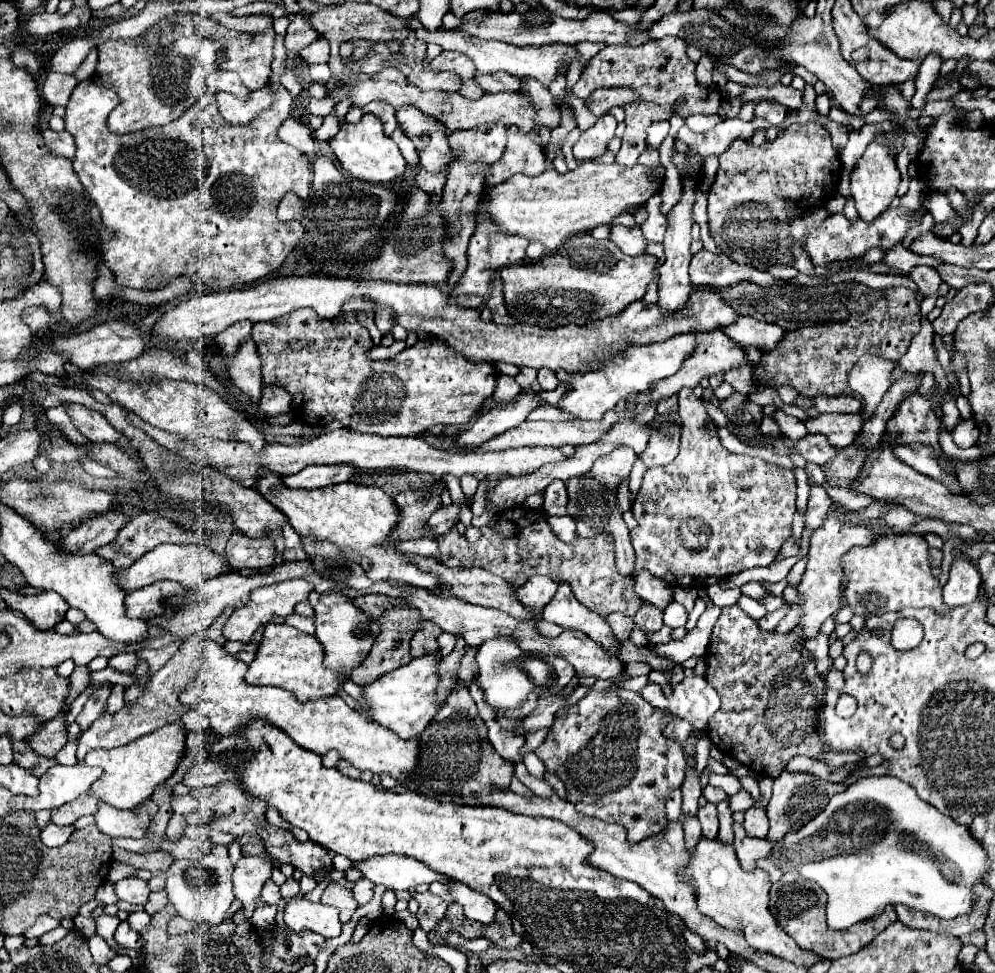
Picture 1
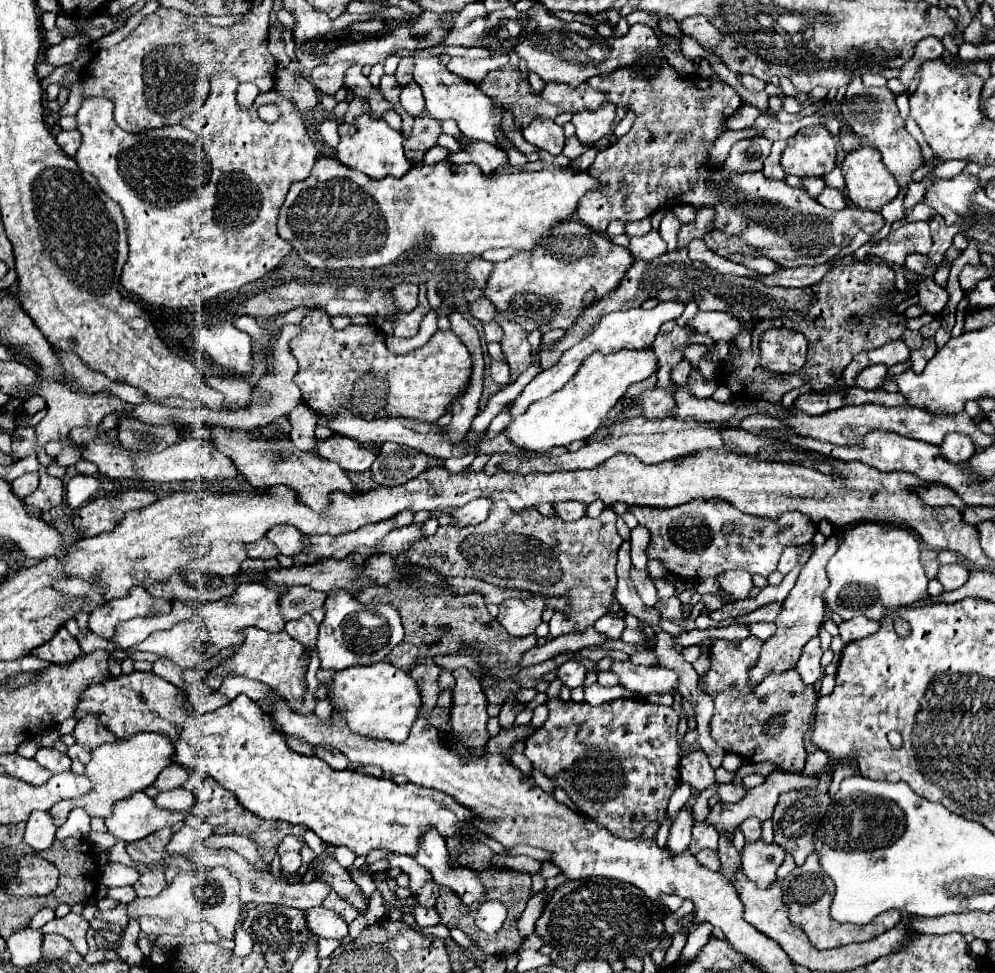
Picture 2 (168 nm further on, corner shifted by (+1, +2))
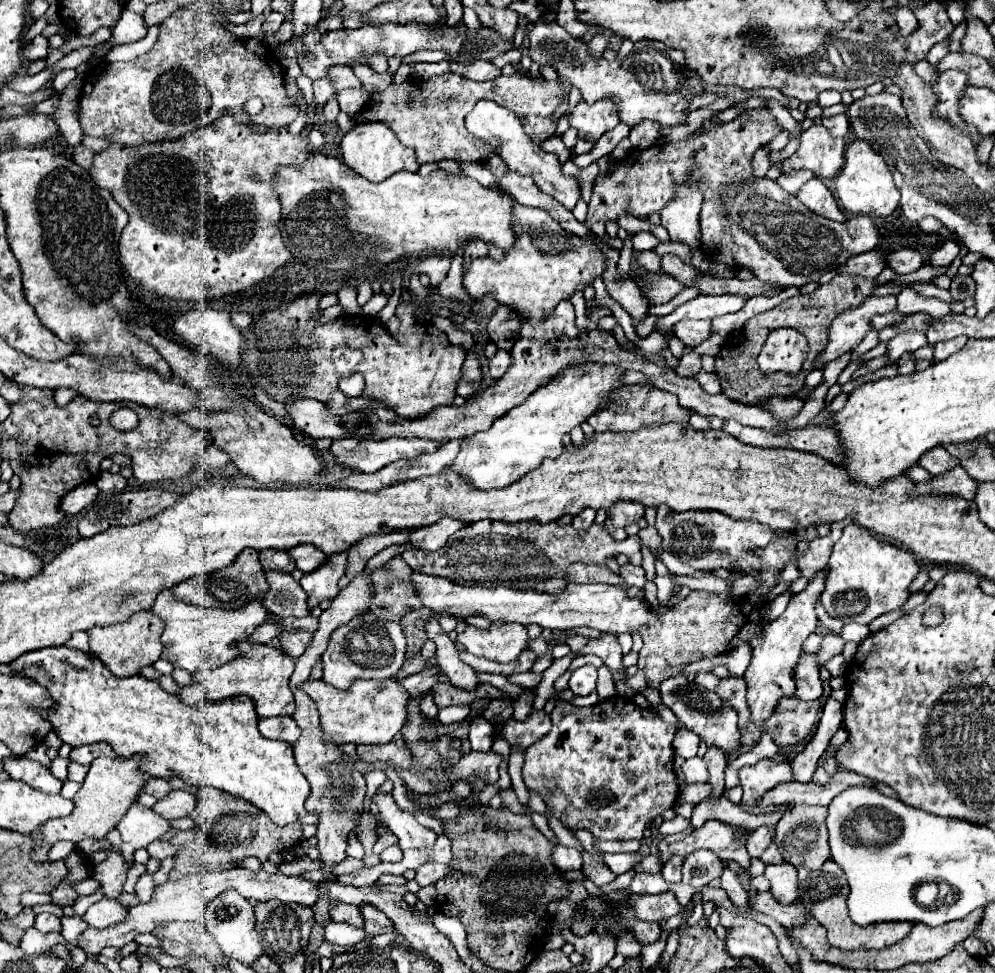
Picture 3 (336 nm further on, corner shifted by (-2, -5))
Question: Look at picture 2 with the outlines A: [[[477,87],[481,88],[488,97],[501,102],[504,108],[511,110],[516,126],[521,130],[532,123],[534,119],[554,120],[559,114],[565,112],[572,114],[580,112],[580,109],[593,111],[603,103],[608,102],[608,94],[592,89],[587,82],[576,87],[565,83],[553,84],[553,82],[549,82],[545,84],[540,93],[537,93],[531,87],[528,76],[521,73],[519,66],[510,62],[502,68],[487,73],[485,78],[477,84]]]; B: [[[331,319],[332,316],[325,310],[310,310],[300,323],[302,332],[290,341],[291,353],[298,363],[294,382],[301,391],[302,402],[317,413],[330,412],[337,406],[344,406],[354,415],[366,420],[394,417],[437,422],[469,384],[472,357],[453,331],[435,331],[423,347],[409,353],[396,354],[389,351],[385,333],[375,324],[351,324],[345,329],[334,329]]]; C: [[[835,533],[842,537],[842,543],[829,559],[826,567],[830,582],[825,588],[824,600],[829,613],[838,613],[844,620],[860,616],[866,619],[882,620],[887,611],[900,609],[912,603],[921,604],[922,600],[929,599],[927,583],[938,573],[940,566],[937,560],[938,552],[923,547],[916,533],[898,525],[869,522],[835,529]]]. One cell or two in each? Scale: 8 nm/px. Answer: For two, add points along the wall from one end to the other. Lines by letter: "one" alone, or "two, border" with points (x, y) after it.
A: one
B: one
C: two, border (923, 547), (920, 550), (919, 559), (925, 576), (928, 579)

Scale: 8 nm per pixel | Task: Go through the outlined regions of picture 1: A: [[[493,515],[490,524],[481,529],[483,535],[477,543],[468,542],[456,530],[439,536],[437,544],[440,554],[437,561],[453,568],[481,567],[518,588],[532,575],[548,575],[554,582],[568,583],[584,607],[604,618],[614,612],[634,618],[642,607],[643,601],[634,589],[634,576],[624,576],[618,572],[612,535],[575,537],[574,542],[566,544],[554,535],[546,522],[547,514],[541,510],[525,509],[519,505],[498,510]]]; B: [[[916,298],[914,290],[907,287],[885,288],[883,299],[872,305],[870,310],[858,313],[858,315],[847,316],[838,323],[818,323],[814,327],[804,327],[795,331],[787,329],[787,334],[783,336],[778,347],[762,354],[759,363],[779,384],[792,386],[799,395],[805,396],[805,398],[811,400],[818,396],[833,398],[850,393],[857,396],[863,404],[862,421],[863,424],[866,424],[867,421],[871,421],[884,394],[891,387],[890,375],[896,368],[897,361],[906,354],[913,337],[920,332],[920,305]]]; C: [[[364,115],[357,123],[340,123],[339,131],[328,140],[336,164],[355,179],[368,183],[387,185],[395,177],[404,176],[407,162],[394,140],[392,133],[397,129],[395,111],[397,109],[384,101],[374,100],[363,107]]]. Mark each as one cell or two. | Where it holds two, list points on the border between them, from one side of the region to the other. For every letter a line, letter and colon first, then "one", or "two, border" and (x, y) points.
A: one
B: two, border (896, 363), (877, 355), (864, 354), (847, 374), (847, 383), (851, 392)
C: two, border (364, 113), (371, 112), (374, 114), (381, 123), (384, 133), (391, 136)

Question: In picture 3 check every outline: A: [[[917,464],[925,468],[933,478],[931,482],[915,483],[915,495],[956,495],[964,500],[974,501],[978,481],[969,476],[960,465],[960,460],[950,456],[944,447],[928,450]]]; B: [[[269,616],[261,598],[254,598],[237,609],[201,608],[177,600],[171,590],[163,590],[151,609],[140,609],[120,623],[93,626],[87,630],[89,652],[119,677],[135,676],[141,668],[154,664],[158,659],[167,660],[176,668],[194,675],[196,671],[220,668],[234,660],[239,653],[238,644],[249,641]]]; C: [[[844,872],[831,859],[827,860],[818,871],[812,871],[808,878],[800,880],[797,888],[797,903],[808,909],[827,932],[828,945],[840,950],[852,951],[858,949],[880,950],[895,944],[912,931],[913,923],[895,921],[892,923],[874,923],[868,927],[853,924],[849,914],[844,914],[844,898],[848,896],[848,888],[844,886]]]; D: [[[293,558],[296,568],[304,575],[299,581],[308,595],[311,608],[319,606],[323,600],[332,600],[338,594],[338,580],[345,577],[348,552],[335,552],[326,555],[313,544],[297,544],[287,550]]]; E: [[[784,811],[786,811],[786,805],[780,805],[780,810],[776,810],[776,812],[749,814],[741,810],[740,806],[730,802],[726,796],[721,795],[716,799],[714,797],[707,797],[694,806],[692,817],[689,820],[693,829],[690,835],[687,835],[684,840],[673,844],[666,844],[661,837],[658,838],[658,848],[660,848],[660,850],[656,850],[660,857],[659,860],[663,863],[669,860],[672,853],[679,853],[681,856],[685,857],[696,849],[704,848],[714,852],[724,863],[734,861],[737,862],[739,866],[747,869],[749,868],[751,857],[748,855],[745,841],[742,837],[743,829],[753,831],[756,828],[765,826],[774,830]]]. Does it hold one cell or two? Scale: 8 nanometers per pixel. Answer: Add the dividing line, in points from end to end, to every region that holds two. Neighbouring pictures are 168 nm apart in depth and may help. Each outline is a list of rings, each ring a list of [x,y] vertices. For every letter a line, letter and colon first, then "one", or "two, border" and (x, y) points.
A: two, border (959, 465), (946, 471), (933, 477)
B: two, border (150, 609), (164, 623), (159, 638), (162, 647), (159, 655), (160, 658)
C: one
D: two, border (327, 555), (325, 560), (314, 569), (304, 573)
E: two, border (743, 828), (740, 824), (710, 818), (693, 829)

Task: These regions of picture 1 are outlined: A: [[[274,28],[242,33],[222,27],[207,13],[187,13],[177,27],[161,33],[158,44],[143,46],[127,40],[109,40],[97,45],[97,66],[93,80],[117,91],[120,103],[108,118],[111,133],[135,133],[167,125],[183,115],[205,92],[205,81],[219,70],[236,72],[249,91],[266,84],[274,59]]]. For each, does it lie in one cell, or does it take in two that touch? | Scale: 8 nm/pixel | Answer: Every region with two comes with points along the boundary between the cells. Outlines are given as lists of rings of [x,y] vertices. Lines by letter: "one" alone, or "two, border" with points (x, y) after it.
A: one

